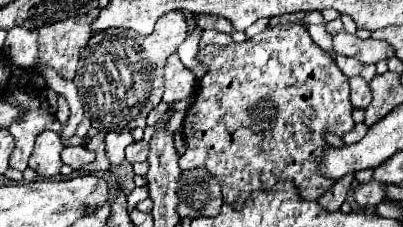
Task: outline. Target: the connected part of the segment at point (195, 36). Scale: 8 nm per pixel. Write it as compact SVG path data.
M195 24L191 26L189 30L189 36L185 38L185 42L179 46L177 54L181 58L181 62L187 66L187 68L197 68L195 64L195 56L197 56L197 50L199 50L199 40L201 40L201 28Z

